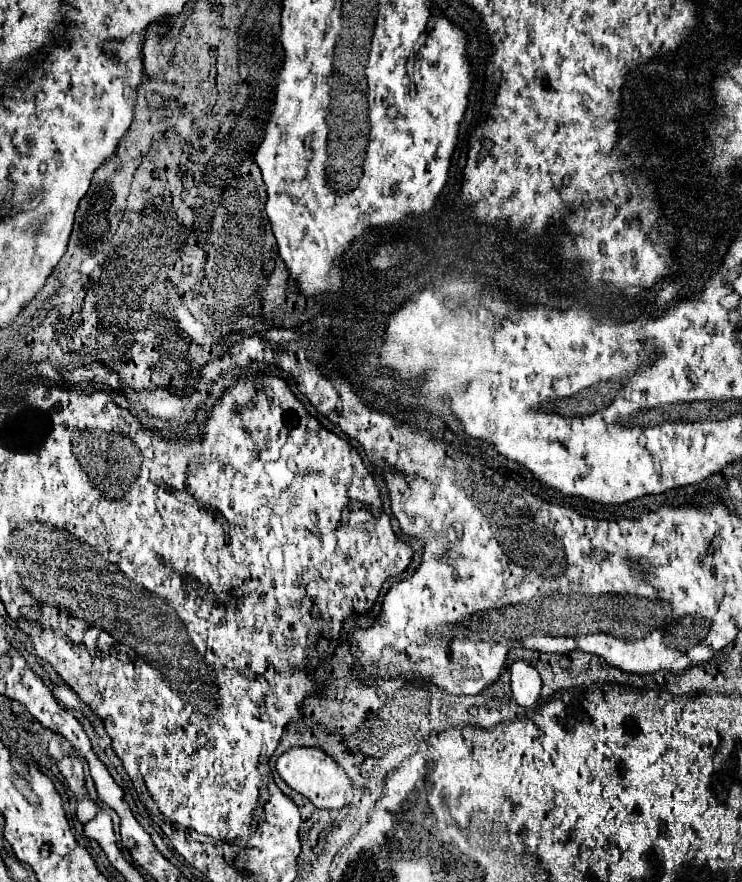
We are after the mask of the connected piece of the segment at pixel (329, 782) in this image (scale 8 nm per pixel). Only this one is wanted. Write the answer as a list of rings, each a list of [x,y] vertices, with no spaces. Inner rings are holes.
[[[293,748],[277,758],[277,772],[279,776],[287,782],[289,788],[295,792],[303,794],[307,800],[311,800],[313,806],[317,808],[327,808],[327,810],[339,810],[343,808],[345,802],[345,784],[351,784],[347,774],[335,764],[331,756],[327,756],[319,748]]]

